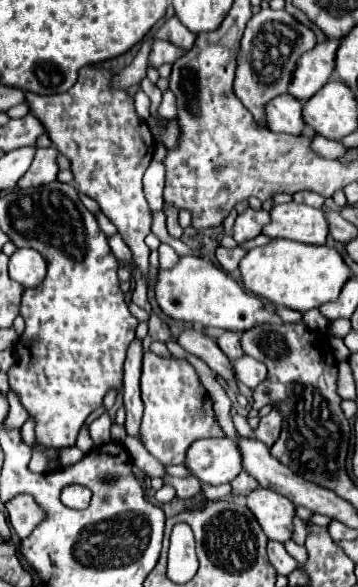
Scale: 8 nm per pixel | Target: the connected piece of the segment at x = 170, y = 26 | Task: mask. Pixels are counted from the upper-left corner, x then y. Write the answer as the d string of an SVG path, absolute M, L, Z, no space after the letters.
M171 16L157 32L153 38L171 40L177 42L177 46L185 46L185 50L189 50L197 38L197 34L193 34L189 28L185 28L177 16Z

